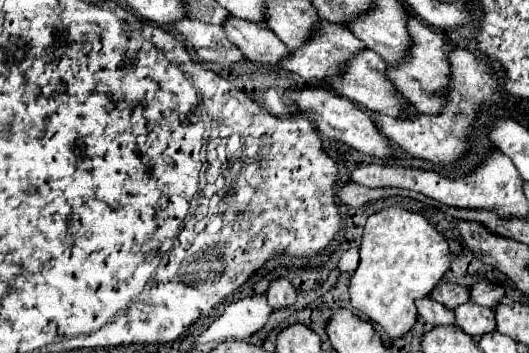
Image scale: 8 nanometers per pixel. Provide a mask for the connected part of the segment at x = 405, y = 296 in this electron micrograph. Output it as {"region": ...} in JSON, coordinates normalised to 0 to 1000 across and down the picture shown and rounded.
{"region":[[[733,586],[703,603],[688,637],[681,688],[681,751],[662,790],[662,858],[681,887],[722,921],[733,955],[760,955],[786,909],[783,853],[813,836],[851,756],[851,705],[794,603]]]}

